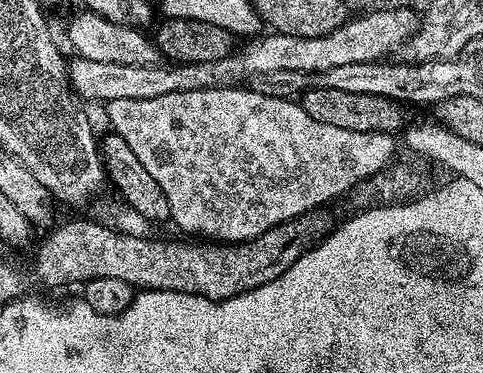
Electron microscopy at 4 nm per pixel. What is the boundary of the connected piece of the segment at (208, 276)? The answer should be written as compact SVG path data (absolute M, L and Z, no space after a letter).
M310 212L279 224L250 242L236 244L222 244L212 240L163 242L159 238L155 239L155 236L147 238L127 236L113 229L112 225L105 223L104 226L103 223L92 222L89 218L77 218L74 222L63 223L62 226L54 225L46 233L50 234L38 244L37 251L33 254L33 278L41 286L69 286L72 282L84 284L91 280L110 278L123 280L138 291L170 290L184 294L198 294L200 298L222 302L248 290L259 288L263 284L271 284L271 280L283 276L283 272L287 272L287 268L291 268L291 264L295 264L299 256L303 256L312 246L317 245L326 234L330 233L330 230L331 225L329 226L329 218L325 212Z

